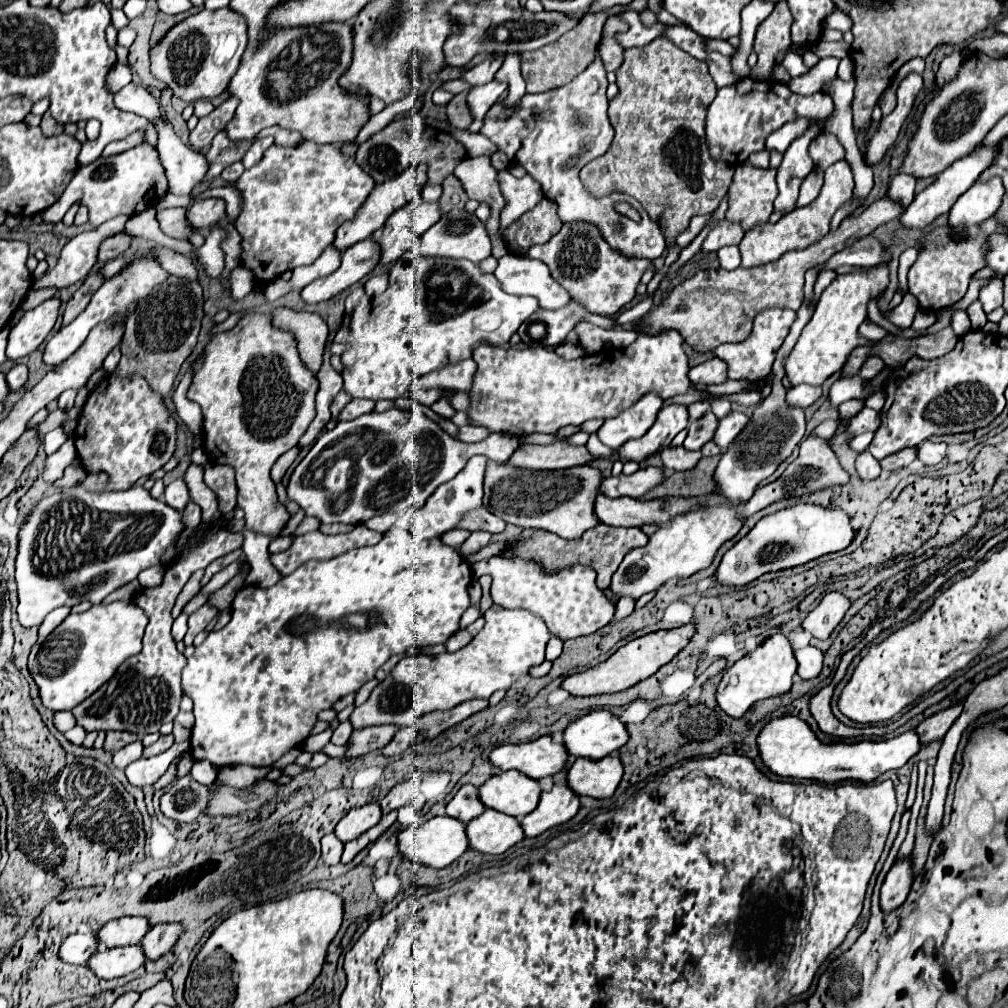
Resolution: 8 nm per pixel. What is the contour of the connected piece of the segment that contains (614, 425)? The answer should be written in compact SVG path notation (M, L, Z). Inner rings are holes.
M655 394L643 396L643 400L635 402L631 408L619 412L615 418L607 418L603 426L597 430L597 436L603 444L617 450L631 438L641 438L655 422L657 412L661 410L663 400Z

